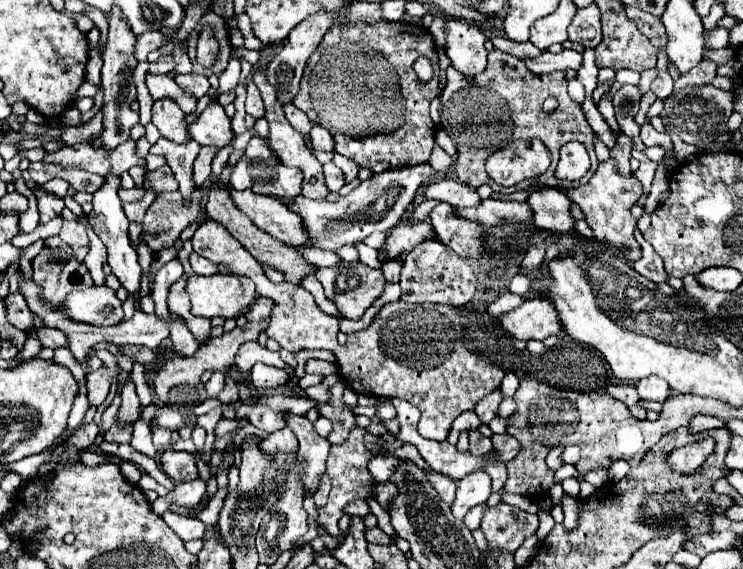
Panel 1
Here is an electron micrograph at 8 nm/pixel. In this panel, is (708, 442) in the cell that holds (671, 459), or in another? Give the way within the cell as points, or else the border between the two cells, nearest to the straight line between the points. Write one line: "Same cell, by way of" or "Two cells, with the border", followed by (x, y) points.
Same cell, by way of (689, 450)

